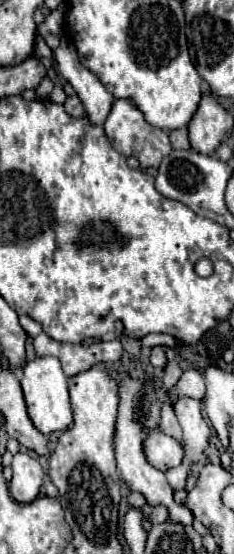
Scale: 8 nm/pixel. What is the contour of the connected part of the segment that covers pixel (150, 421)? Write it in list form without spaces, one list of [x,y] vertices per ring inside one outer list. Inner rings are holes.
[[[116,373],[116,381],[120,385],[120,407],[118,407],[114,449],[116,449],[116,461],[118,461],[118,471],[120,471],[122,479],[126,481],[130,491],[142,493],[146,497],[148,505],[152,505],[152,507],[164,505],[168,509],[168,521],[170,523],[192,525],[192,513],[182,503],[174,501],[174,491],[168,485],[164,473],[158,469],[152,469],[152,465],[148,465],[144,451],[142,451],[144,433],[148,429],[154,429],[160,423],[160,405],[158,405],[158,399],[156,399],[150,383],[148,381],[136,381],[130,377],[120,377],[118,373]]]

